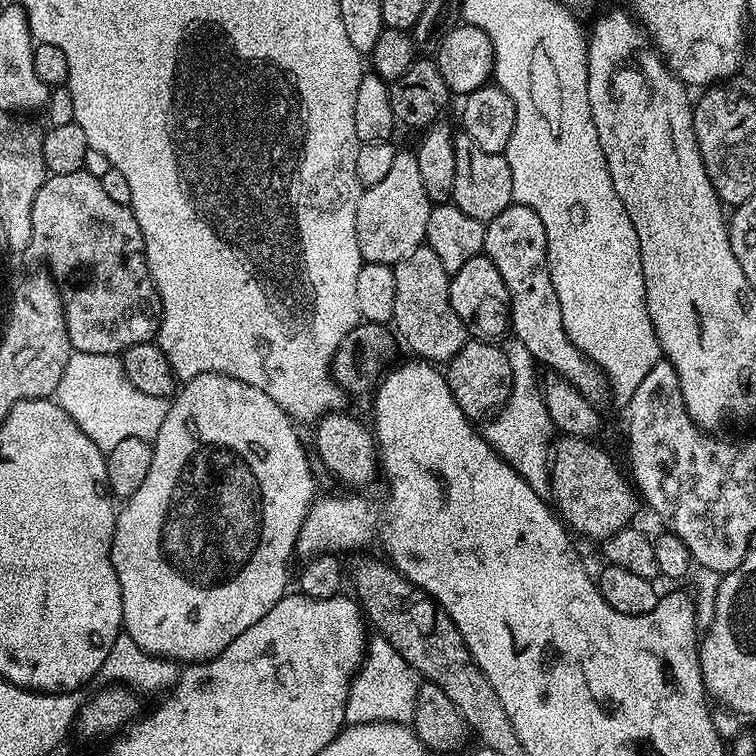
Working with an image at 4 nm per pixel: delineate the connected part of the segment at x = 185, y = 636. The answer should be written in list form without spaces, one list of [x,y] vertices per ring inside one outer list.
[[[207,372],[187,381],[175,393],[167,409],[166,422],[162,422],[162,430],[158,430],[156,439],[151,441],[150,471],[142,487],[129,500],[123,501],[116,517],[112,561],[118,574],[118,586],[122,586],[123,631],[126,635],[134,638],[134,642],[138,642],[138,646],[142,646],[142,650],[152,656],[164,656],[177,662],[199,662],[212,660],[222,650],[226,650],[226,646],[230,646],[230,642],[234,642],[242,630],[250,630],[258,618],[270,614],[272,607],[289,591],[288,567],[296,556],[296,543],[302,522],[313,500],[317,499],[318,491],[316,480],[312,477],[312,466],[304,454],[304,444],[296,433],[297,425],[282,410],[282,406],[270,398],[270,394],[233,376]]]

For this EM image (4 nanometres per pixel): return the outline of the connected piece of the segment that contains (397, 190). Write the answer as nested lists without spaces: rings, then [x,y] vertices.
[[[397,151],[394,163],[382,177],[382,182],[369,184],[363,191],[356,202],[356,233],[361,261],[395,266],[399,260],[424,244],[426,222],[433,206],[422,186],[422,173],[415,151]]]

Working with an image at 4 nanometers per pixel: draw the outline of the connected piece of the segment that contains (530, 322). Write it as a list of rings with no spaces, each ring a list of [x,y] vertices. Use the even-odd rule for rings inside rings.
[[[512,203],[502,210],[502,214],[487,221],[483,255],[488,256],[494,266],[498,266],[498,274],[502,274],[502,282],[506,282],[506,290],[512,299],[511,335],[522,346],[526,346],[526,350],[530,350],[537,365],[544,367],[545,364],[549,373],[566,381],[591,402],[609,399],[610,389],[604,371],[580,352],[574,342],[570,342],[562,326],[562,306],[558,306],[558,294],[550,278],[546,226],[542,226],[542,218],[538,218],[530,206]]]

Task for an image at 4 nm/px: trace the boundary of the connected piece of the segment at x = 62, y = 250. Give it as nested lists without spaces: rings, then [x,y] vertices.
[[[79,171],[74,174],[49,175],[42,182],[38,194],[34,197],[34,210],[30,210],[30,242],[27,255],[33,256],[40,264],[45,264],[47,275],[51,276],[60,290],[60,297],[64,303],[64,317],[66,318],[66,330],[73,349],[86,354],[106,354],[107,356],[120,356],[130,346],[138,346],[148,341],[155,341],[156,333],[160,331],[160,295],[156,284],[152,281],[152,275],[148,269],[148,259],[144,257],[144,235],[136,221],[136,215],[131,207],[122,202],[113,202],[102,190],[100,177],[92,176],[89,172]]]

